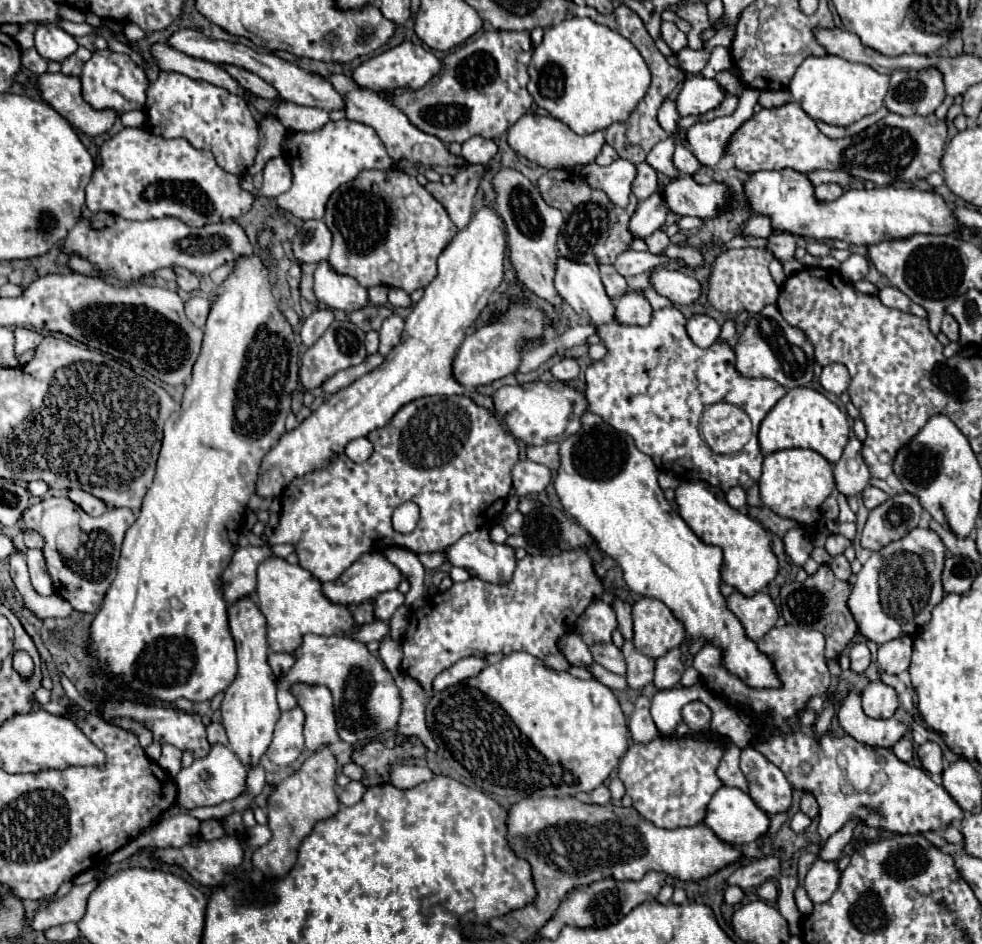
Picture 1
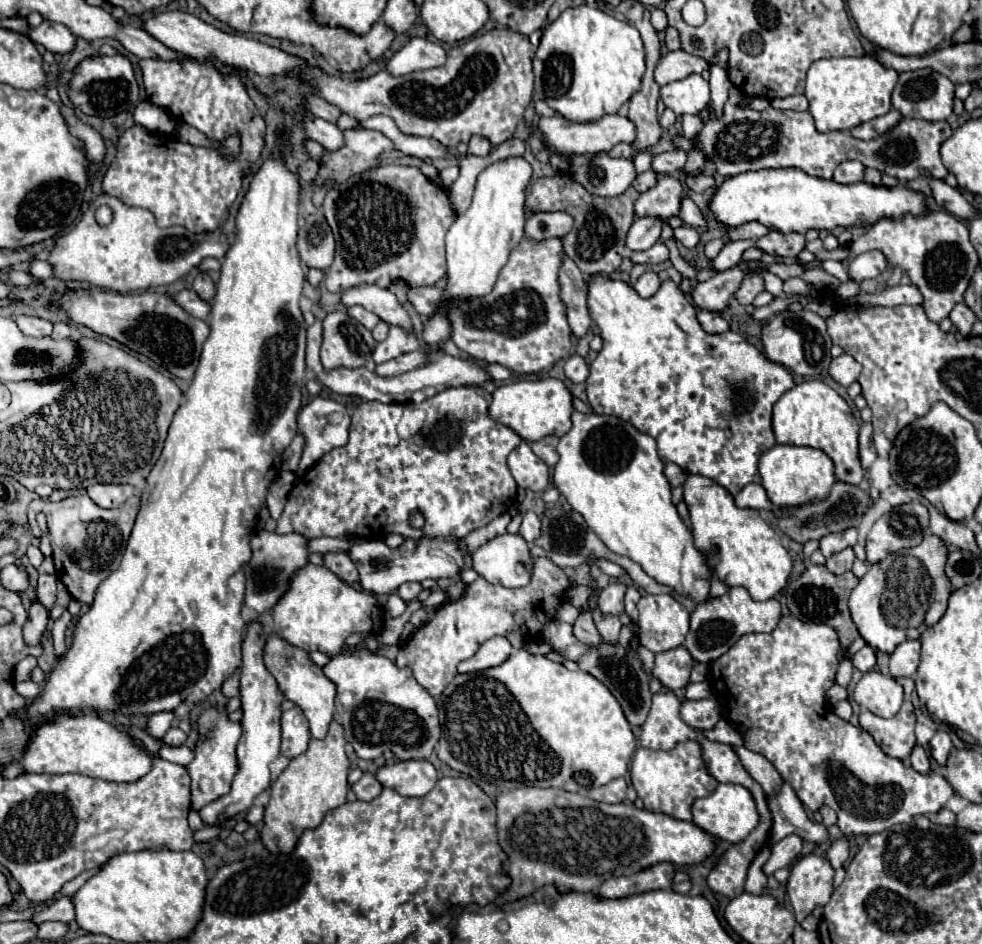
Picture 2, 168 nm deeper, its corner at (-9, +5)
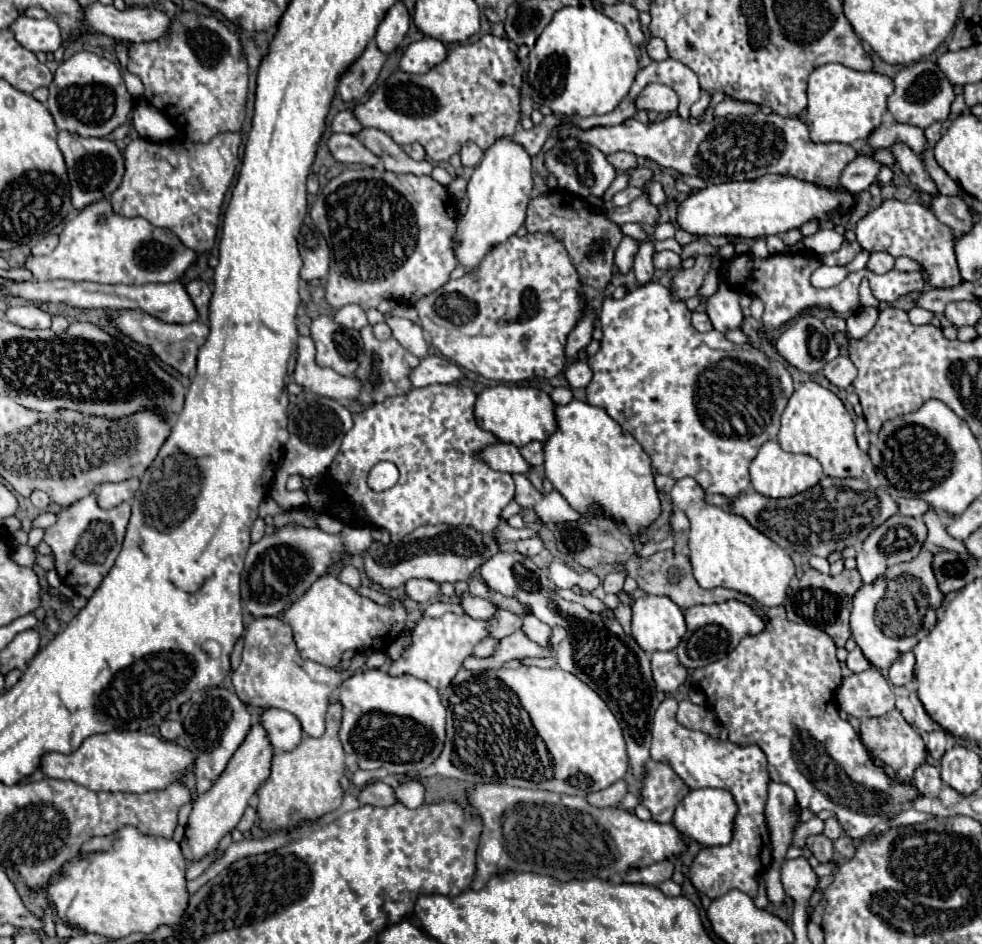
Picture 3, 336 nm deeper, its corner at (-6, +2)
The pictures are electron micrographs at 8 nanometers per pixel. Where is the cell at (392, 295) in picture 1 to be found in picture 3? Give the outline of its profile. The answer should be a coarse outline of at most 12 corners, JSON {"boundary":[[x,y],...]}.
{"boundary":[[552,234],[512,236],[414,308],[498,382],[552,378],[584,306]]}

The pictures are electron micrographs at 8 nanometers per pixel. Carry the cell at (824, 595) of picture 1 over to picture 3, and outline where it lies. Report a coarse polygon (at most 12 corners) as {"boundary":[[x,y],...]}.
{"boundary":[[806,570],[784,600],[788,618],[844,646],[858,570]]}

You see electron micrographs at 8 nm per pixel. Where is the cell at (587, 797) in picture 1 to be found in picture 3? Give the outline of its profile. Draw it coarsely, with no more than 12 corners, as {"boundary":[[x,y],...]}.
{"boundary":[[626,782],[588,794],[592,806],[618,806],[626,796]]}

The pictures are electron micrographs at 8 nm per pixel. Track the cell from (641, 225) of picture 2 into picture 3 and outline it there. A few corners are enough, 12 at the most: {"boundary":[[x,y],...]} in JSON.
{"boundary":[[624,236],[614,256],[616,268],[626,272],[632,268],[638,242]]}

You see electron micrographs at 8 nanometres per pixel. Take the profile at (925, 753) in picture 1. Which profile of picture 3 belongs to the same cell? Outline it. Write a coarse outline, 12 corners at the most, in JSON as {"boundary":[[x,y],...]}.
{"boundary":[[930,732],[928,752],[940,760],[946,752],[946,732]]}

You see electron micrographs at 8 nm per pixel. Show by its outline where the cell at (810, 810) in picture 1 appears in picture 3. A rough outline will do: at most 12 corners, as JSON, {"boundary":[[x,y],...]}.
{"boundary":[[834,816],[824,822],[824,836],[836,840],[842,828]]}

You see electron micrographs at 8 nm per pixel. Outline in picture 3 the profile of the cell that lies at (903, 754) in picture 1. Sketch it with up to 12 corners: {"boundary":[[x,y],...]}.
{"boundary":[[932,764],[916,768],[914,784],[922,796],[936,798],[944,788]]}

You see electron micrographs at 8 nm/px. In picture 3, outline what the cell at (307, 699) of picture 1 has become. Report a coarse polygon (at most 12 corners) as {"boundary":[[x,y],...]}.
{"boundary":[[282,620],[246,630],[236,696],[288,710],[308,736],[324,734],[347,671],[304,660]]}

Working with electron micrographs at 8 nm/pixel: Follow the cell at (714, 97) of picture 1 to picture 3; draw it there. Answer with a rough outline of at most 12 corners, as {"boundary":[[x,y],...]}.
{"boundary":[[648,84],[636,106],[674,114],[680,98],[666,84]]}

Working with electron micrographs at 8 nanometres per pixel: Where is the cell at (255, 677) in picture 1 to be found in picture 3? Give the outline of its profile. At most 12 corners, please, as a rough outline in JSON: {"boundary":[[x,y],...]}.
{"boundary":[[262,722],[212,790],[194,800],[188,862],[216,850],[268,780],[274,750]]}

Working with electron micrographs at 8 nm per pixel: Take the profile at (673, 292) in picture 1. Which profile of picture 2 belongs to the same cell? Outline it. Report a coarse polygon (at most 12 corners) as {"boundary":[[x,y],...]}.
{"boundary":[[741,261],[693,291],[699,309],[723,313],[749,265]]}

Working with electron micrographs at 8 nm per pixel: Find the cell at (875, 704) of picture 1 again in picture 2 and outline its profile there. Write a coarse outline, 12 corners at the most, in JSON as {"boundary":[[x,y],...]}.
{"boundary":[[881,671],[857,681],[853,699],[861,709],[893,717],[903,687]]}

